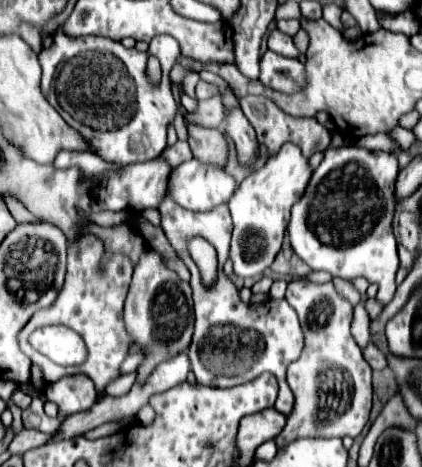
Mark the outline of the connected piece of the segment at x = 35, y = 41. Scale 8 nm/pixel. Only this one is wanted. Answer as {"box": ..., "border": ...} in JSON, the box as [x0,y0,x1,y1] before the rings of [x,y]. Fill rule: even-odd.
{"box":[20,25,42,55],"border":[[[24,25],[24,27],[20,29],[20,37],[32,47],[32,51],[34,51],[36,55],[42,51],[42,37],[40,37],[40,33],[38,33],[34,27]]]}

